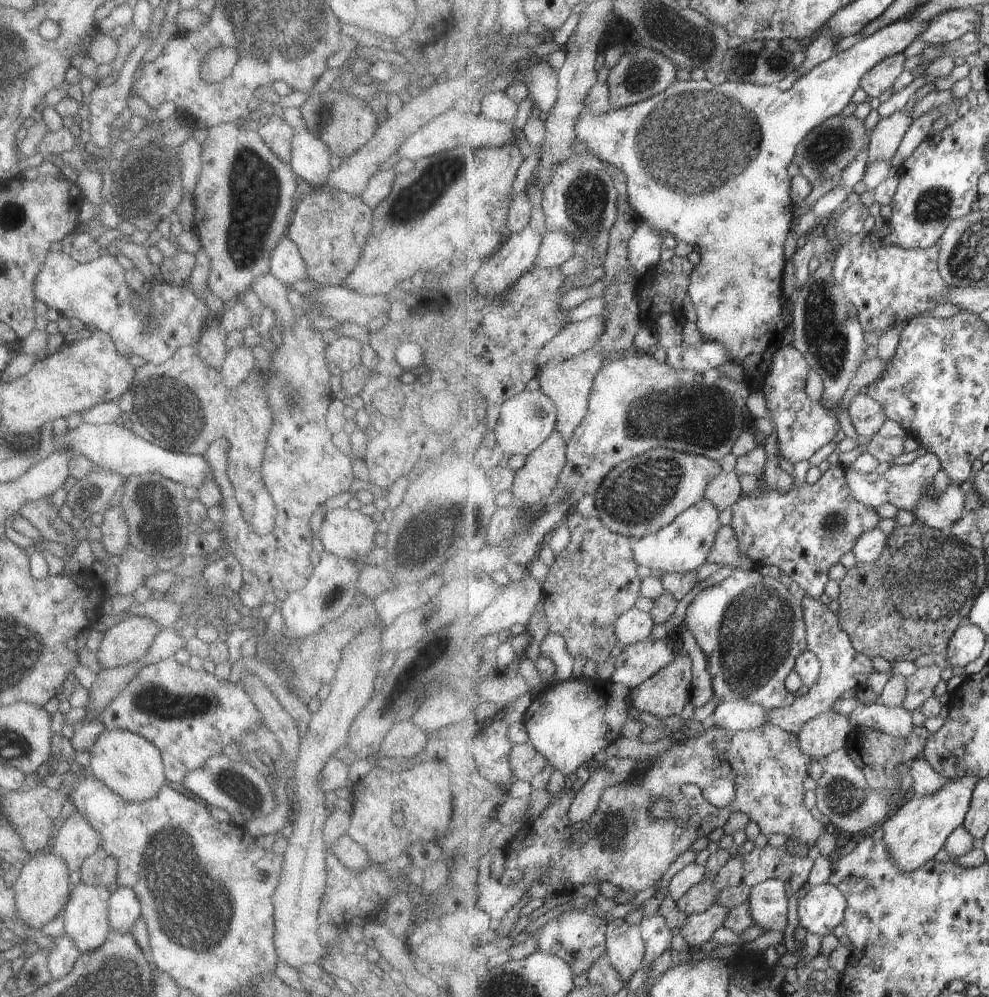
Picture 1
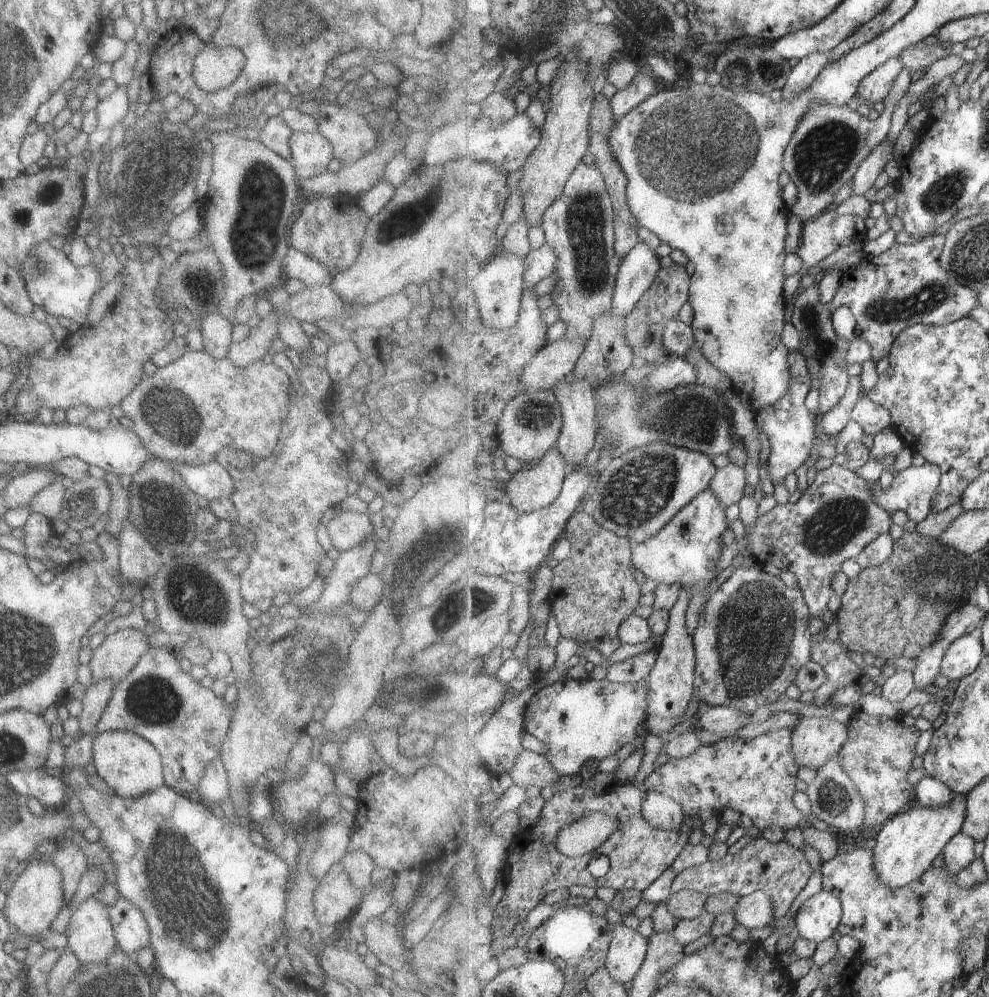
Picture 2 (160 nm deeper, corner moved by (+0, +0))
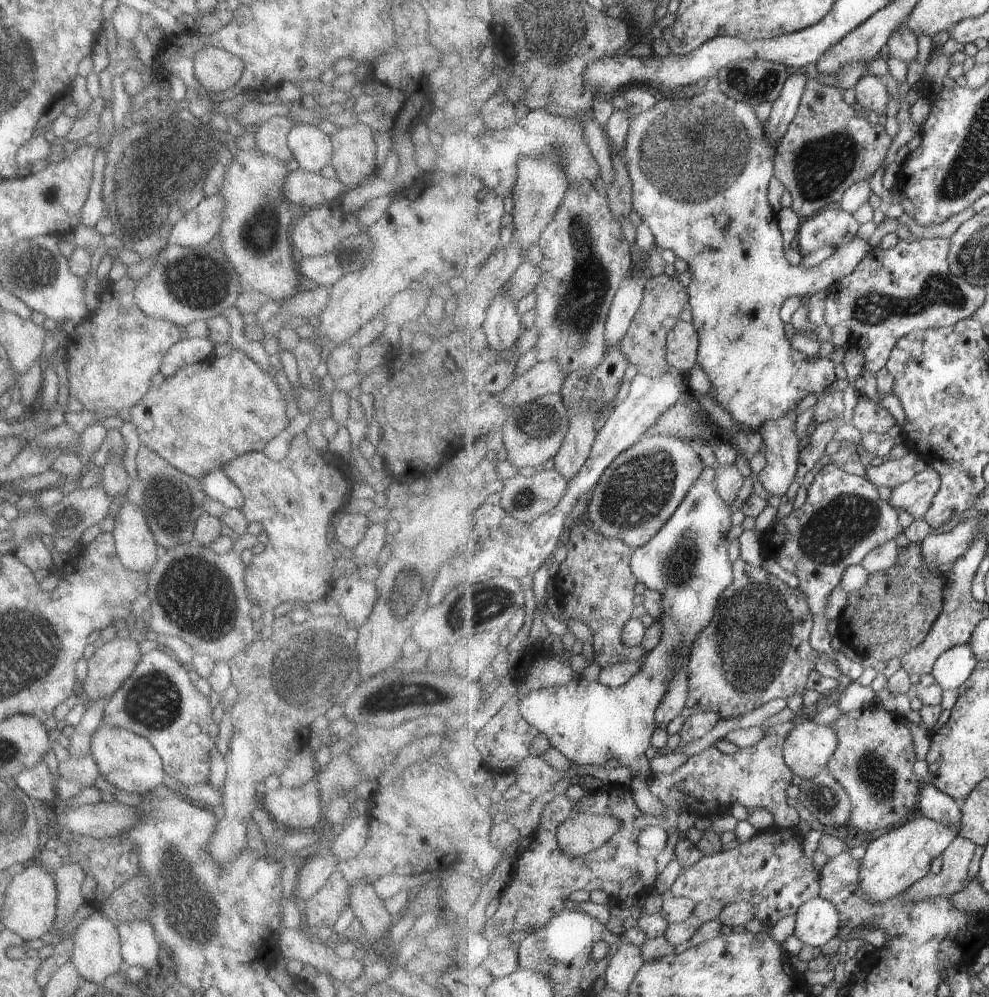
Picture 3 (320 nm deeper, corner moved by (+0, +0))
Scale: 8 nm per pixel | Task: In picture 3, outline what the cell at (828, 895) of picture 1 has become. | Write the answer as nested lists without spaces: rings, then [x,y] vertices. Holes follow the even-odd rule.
[[[819,896],[808,900],[796,914],[796,936],[804,945],[825,946],[837,937],[842,924],[840,910],[828,899]]]

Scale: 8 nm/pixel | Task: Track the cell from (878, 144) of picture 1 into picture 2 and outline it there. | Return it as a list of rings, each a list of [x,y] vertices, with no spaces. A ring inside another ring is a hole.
[[[887,140],[880,144],[863,162],[852,180],[852,195],[862,195],[876,186],[876,180],[881,176],[885,164],[892,158],[894,144]]]

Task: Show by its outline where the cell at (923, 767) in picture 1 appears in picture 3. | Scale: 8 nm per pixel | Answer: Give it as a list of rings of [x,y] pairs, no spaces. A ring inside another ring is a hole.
[[[926,782],[921,789],[921,814],[934,821],[960,828],[962,825],[962,808],[955,799],[936,786]]]

